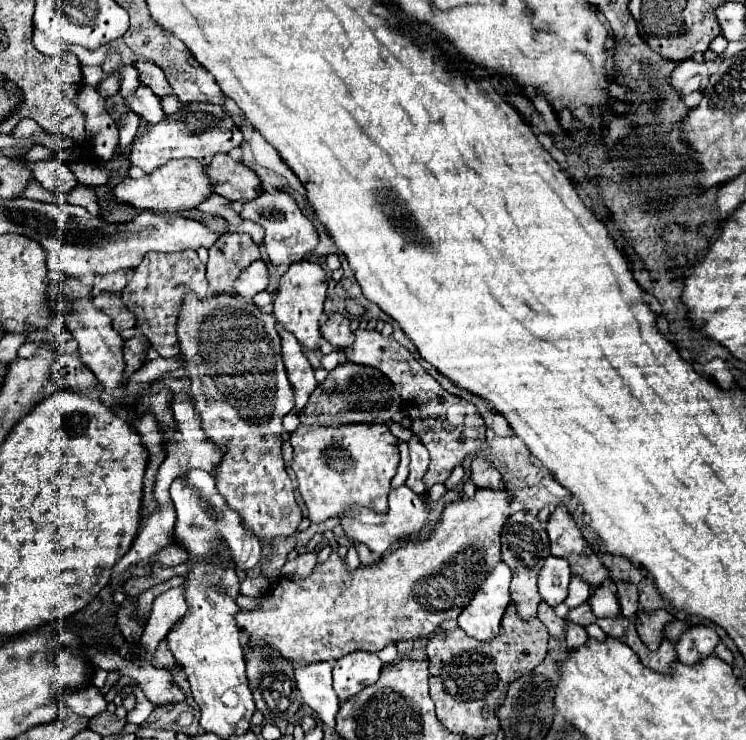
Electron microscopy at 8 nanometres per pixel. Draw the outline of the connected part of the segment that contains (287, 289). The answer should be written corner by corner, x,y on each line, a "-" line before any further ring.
300,260
288,268
288,272
280,278
280,288
276,292
274,300
274,316
276,320
296,336
296,340
310,350
318,348
320,340
320,316
324,312
324,300
326,300
328,280
326,272
308,260

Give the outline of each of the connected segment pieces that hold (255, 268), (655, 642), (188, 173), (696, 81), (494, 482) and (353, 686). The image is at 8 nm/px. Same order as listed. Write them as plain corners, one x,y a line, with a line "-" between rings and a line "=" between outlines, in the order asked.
262,260
252,262
252,266
244,268
240,272
240,278
236,278
236,294
244,296
244,298
256,296
258,292
266,290
268,276
270,276
270,272
268,272
266,262
262,262
=
656,610
654,614
646,614
646,612
638,612
636,618
636,630
642,638
642,642
648,646
648,650
658,650
660,642
666,638
664,628
666,624
670,624
674,620
674,616
666,610
=
194,158
190,160
170,160
166,166
156,168
152,174
146,174
138,180
126,178
114,188
114,196
118,202
128,202
138,210
160,212
182,212
190,208
198,208
204,200
212,196
212,180
206,174
206,166
200,166
=
692,58
684,60
670,76
670,84
682,92
688,94
692,90
698,90
702,86
702,82
706,82
706,78
710,78
706,62
694,62
=
476,458
470,466
470,472
472,472
472,482
478,486
478,488
492,488
492,490
500,490
502,488
502,480
500,480
500,474
498,470
484,458
=
350,652
334,664
334,690
344,702
358,694
362,688
374,684
380,676
382,662
374,652

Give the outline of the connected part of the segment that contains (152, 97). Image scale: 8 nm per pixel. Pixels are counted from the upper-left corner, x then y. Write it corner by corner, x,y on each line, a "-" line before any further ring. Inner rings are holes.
138,86
134,98
128,102
130,108
140,114
150,126
152,124
158,124
166,118
164,110
162,110
162,104
160,104
160,98
148,88
148,86

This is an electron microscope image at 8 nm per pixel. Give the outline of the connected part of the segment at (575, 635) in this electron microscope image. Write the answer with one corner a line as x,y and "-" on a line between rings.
572,622
566,624
566,644
568,644
568,650
580,648
580,646
584,646
588,640
590,640
590,636
586,634
586,630
584,630
582,626
572,624

